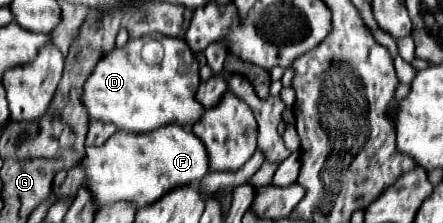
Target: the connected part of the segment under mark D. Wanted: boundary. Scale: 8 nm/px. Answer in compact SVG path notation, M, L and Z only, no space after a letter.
M150 34L128 40L124 48L114 48L108 52L94 68L90 78L84 84L84 104L88 108L90 120L102 120L114 124L118 130L132 130L136 134L152 132L160 126L178 124L184 128L192 128L202 116L204 106L196 100L196 90L200 86L198 62L192 50L184 44L182 38L172 38L164 34Z

